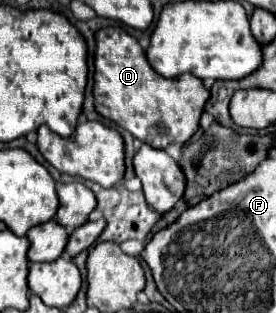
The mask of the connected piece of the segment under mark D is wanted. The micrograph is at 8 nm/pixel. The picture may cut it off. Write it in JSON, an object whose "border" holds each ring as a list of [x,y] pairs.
{"border":[[[121,26],[101,28],[97,34],[95,50],[95,108],[105,118],[129,130],[137,140],[165,150],[171,144],[187,144],[199,130],[199,118],[205,110],[209,90],[193,74],[179,78],[159,76],[147,62],[141,44],[127,34]]]}

